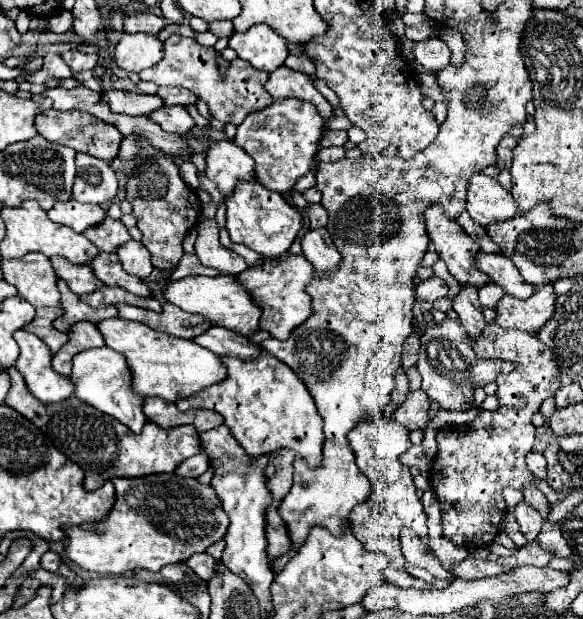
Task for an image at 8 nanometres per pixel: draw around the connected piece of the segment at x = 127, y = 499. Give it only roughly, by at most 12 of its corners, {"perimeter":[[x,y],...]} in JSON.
{"perimeter":[[175,473],[113,479],[97,531],[67,555],[101,575],[207,551],[227,533],[211,485]]}

